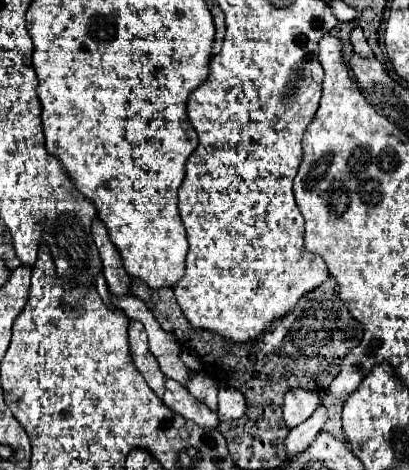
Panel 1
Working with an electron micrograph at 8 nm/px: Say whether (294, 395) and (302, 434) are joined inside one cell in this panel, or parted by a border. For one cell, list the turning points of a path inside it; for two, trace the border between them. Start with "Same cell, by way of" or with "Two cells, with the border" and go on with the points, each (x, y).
Two cells, with the border (290, 428), (295, 428), (303, 423), (303, 421), (309, 419), (315, 412), (315, 409), (321, 404)

